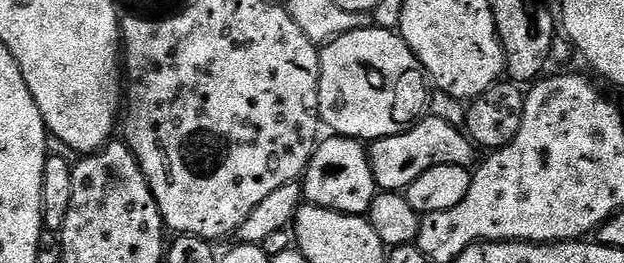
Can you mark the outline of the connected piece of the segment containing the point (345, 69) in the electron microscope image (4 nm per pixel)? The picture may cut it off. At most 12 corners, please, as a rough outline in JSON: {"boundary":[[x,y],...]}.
{"boundary":[[396,31],[320,49],[330,133],[372,142],[429,111],[431,81]]}

